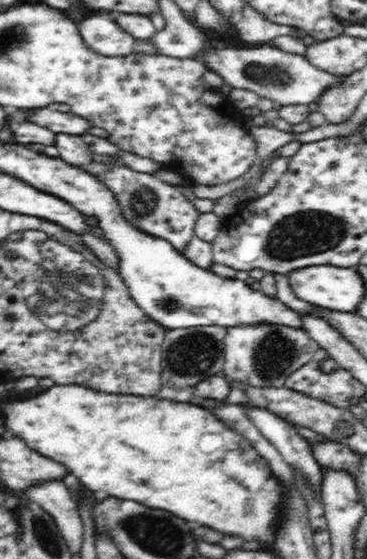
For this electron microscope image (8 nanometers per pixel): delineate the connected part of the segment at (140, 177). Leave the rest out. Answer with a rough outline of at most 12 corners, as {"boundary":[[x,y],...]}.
{"boundary":[[127,166],[102,182],[122,216],[179,253],[200,211],[179,186]]}

